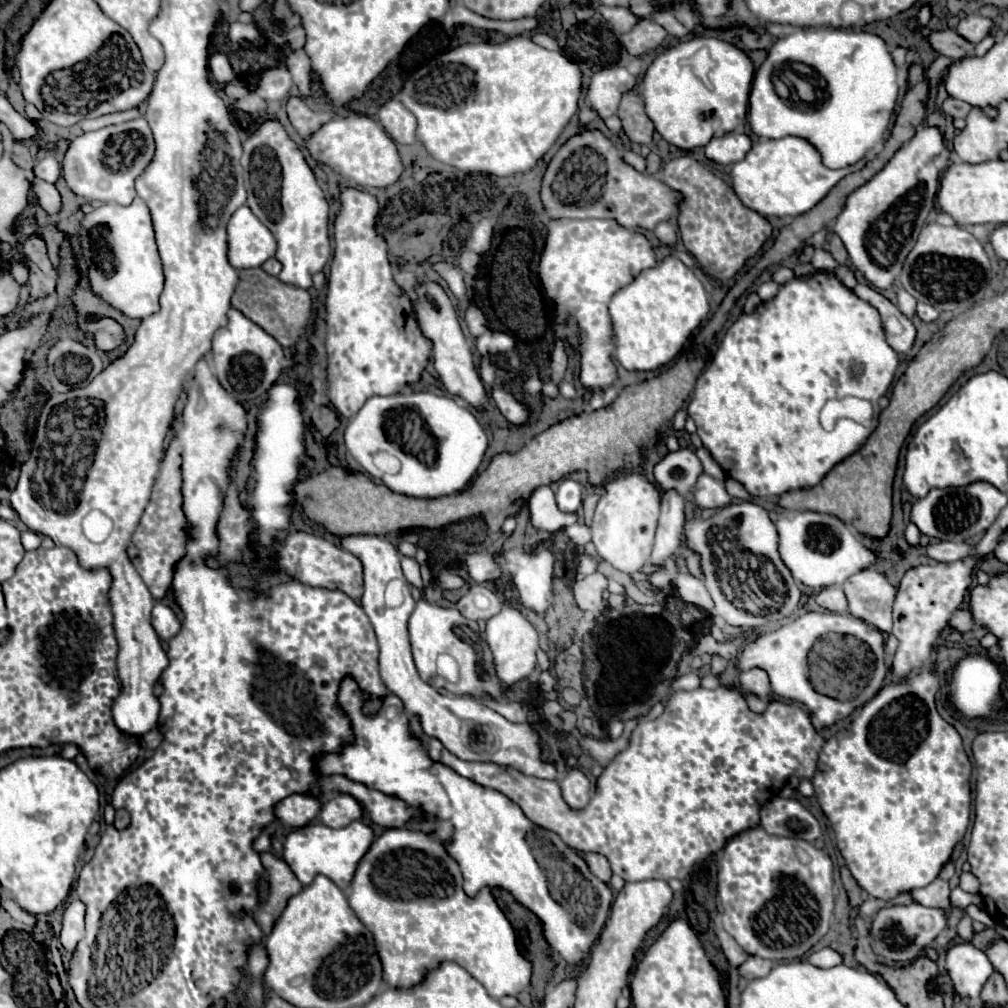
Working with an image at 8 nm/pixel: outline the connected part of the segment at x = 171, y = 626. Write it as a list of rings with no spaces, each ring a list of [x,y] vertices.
[[[156,603],[154,605],[152,625],[154,625],[158,637],[164,639],[164,641],[170,641],[170,637],[178,635],[178,629],[182,629],[182,623],[178,621],[176,613],[168,605],[164,605],[164,603]]]

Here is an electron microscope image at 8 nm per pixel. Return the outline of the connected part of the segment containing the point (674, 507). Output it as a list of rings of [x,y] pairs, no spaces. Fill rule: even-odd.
[[[668,489],[662,495],[662,513],[656,529],[656,541],[650,555],[652,563],[662,563],[672,557],[682,543],[682,525],[684,525],[684,495],[676,489]]]

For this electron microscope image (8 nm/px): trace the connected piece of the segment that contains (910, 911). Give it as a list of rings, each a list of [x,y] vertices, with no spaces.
[[[914,903],[908,905],[892,905],[878,909],[876,915],[872,917],[872,927],[870,927],[870,939],[872,939],[872,949],[874,953],[884,961],[884,963],[910,963],[922,951],[934,941],[934,937],[946,927],[946,917],[940,909],[924,907]]]

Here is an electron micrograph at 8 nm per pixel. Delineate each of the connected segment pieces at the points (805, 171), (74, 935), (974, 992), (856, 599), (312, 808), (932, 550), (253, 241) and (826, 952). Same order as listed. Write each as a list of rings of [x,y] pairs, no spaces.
[[[784,137],[776,141],[768,139],[754,143],[748,155],[732,165],[730,177],[734,193],[748,209],[758,211],[764,217],[796,217],[810,211],[850,171],[852,167],[838,171],[826,169],[820,161],[818,151],[806,139]]]
[[[74,897],[70,901],[70,905],[66,907],[64,913],[64,925],[62,925],[62,933],[60,933],[60,941],[62,945],[72,951],[76,947],[76,943],[82,939],[84,935],[84,911],[86,905],[84,901],[80,901],[78,897]]]
[[[952,943],[946,949],[944,969],[950,975],[954,991],[962,999],[978,999],[990,973],[994,973],[986,953],[972,943]]]
[[[866,569],[864,573],[852,575],[844,583],[844,593],[854,617],[876,625],[880,631],[890,631],[896,587],[880,571]]]
[[[290,795],[286,799],[282,799],[280,803],[276,803],[274,807],[274,815],[276,819],[292,829],[298,829],[302,825],[308,825],[308,821],[312,821],[318,811],[320,811],[320,799],[310,797],[310,795]]]
[[[938,541],[928,543],[924,547],[924,555],[934,561],[956,561],[972,553],[972,547],[966,543],[950,543],[950,541]]]
[[[248,205],[228,221],[228,261],[234,269],[260,267],[276,253],[276,239]]]
[[[824,947],[824,949],[816,951],[816,953],[812,953],[812,955],[808,957],[808,961],[810,961],[812,965],[816,965],[816,967],[828,969],[828,967],[840,965],[840,963],[842,963],[842,955],[840,955],[836,949],[832,949],[832,947]]]

